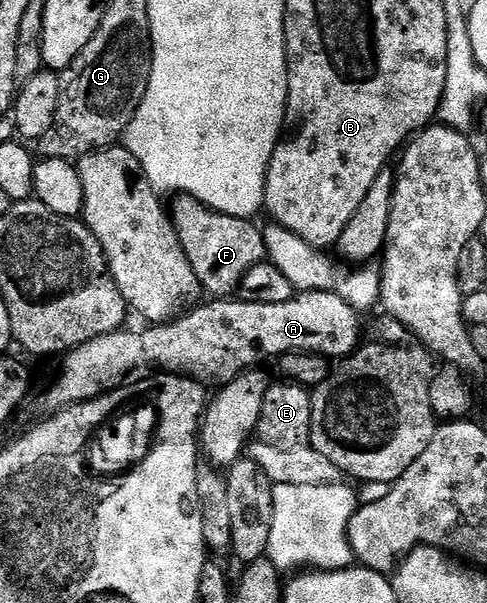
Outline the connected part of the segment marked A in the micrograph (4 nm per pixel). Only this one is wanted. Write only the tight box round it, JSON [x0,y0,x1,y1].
[44,290,362,411]

